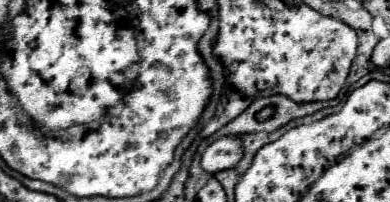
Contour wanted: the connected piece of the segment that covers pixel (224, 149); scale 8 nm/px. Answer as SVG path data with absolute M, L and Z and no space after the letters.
M223 136L205 150L201 166L205 172L215 174L221 170L235 168L241 158L243 158L241 138L239 136Z

